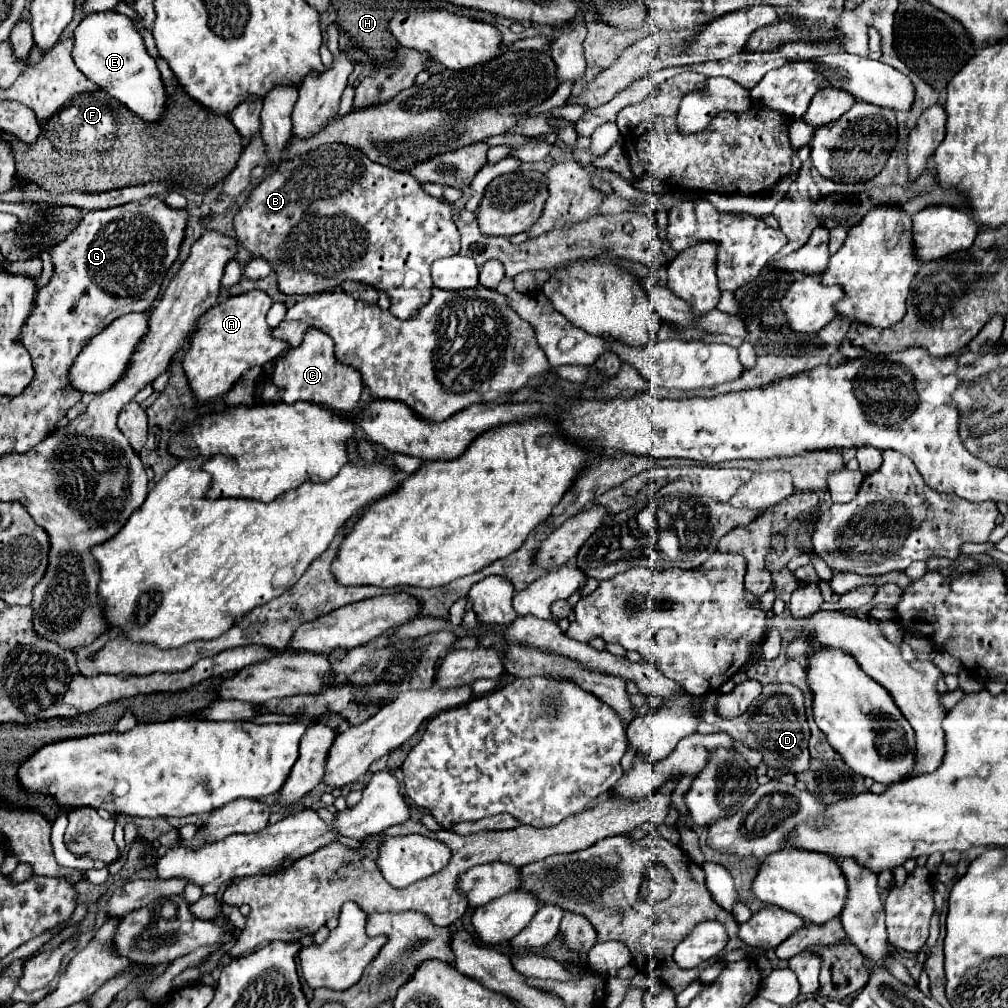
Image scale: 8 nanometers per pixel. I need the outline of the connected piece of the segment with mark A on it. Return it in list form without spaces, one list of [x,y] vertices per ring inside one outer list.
[[[250,291],[230,297],[208,309],[198,321],[190,337],[190,349],[182,359],[182,367],[192,389],[194,399],[200,403],[226,395],[234,383],[254,365],[264,365],[278,359],[288,347],[280,339],[272,339],[272,329],[266,325],[266,313],[272,299],[264,291]]]

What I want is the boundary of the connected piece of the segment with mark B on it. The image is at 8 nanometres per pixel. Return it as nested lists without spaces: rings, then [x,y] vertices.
[[[342,147],[342,159],[318,159],[318,155],[306,153],[306,155],[298,155],[294,159],[284,157],[276,169],[276,173],[272,173],[266,181],[262,181],[260,185],[254,187],[250,199],[242,205],[242,209],[238,211],[236,219],[234,219],[234,233],[236,239],[240,241],[240,245],[244,249],[248,249],[254,257],[264,257],[268,259],[268,263],[274,265],[274,271],[278,275],[278,287],[284,295],[292,295],[292,297],[306,297],[306,295],[316,295],[318,291],[328,291],[332,287],[336,287],[342,281],[358,281],[358,283],[366,283],[378,291],[388,293],[390,297],[390,313],[394,313],[398,319],[412,319],[412,315],[416,315],[426,303],[428,297],[432,295],[432,277],[430,277],[430,267],[436,259],[442,257],[452,257],[458,253],[460,249],[460,233],[452,221],[454,215],[454,207],[442,199],[430,197],[428,193],[424,193],[420,189],[420,183],[416,183],[416,179],[408,173],[400,173],[400,171],[392,171],[390,167],[372,163],[368,157],[360,155],[358,151],[352,153],[348,147]]]

